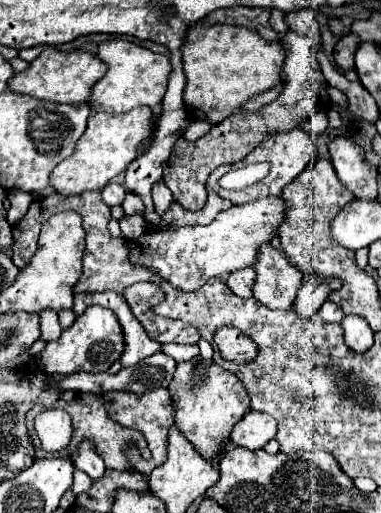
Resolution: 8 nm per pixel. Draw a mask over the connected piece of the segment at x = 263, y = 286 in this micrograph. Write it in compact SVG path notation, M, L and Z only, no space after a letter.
M262 244L258 248L258 258L252 268L256 270L254 298L268 308L290 310L296 290L302 284L302 272L270 244Z

